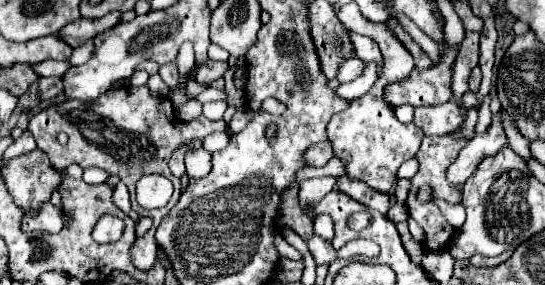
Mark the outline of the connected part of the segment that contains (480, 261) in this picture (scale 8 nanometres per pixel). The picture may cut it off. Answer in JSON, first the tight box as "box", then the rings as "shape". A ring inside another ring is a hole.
{"box":[470,253,512,267],"shape":[[[502,253],[502,255],[498,255],[498,257],[494,257],[494,259],[490,259],[490,257],[482,257],[482,255],[474,255],[474,257],[470,257],[470,263],[474,265],[474,267],[496,267],[496,265],[500,265],[500,263],[504,263],[506,259],[510,259],[510,255],[512,253]]]}

